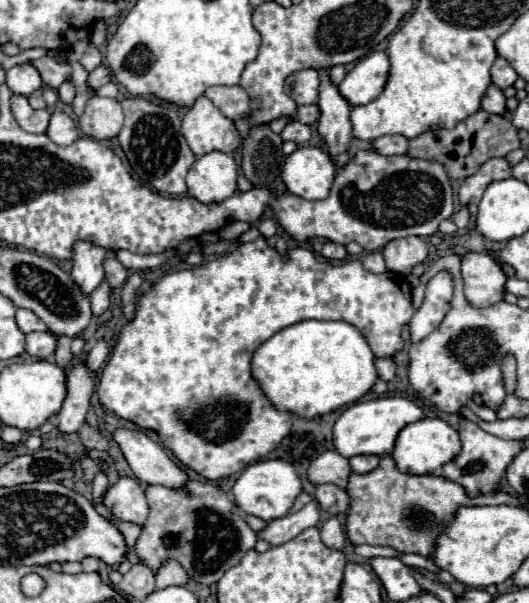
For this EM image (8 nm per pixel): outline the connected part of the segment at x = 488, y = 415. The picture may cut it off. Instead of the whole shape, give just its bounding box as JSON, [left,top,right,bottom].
[466,400,497,422]

